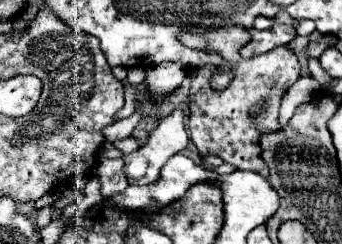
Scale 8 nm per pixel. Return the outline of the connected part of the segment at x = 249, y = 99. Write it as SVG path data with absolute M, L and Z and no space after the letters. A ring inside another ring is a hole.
M278 46L266 54L254 58L242 58L236 62L234 78L224 90L216 90L210 86L212 74L218 68L202 66L194 76L190 94L192 94L192 108L188 116L188 130L190 138L196 144L202 158L206 156L220 156L224 162L236 166L238 170L250 170L260 176L268 176L268 168L260 158L258 136L262 132L274 132L280 128L278 124L278 110L282 94L302 76L300 64L296 54L286 48ZM260 106L262 110L254 114L254 108Z

